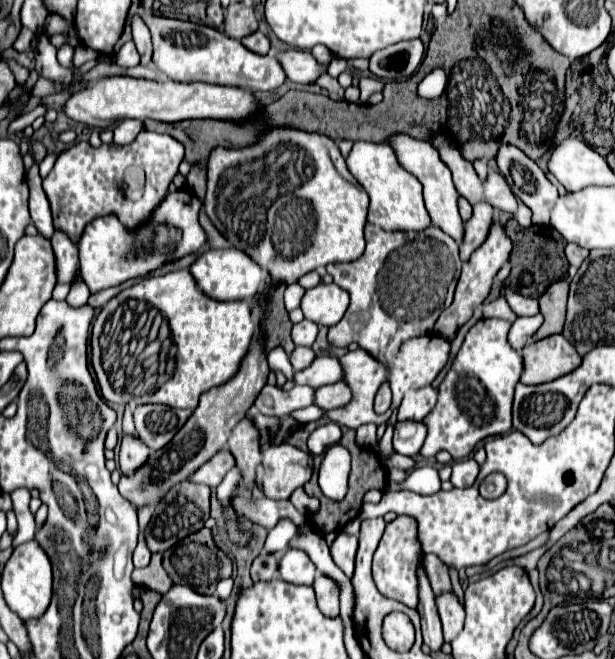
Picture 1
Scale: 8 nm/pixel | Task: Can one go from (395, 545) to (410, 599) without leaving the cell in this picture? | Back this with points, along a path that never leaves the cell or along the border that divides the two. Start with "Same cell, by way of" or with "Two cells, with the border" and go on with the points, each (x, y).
Same cell, by way of (395, 572)

